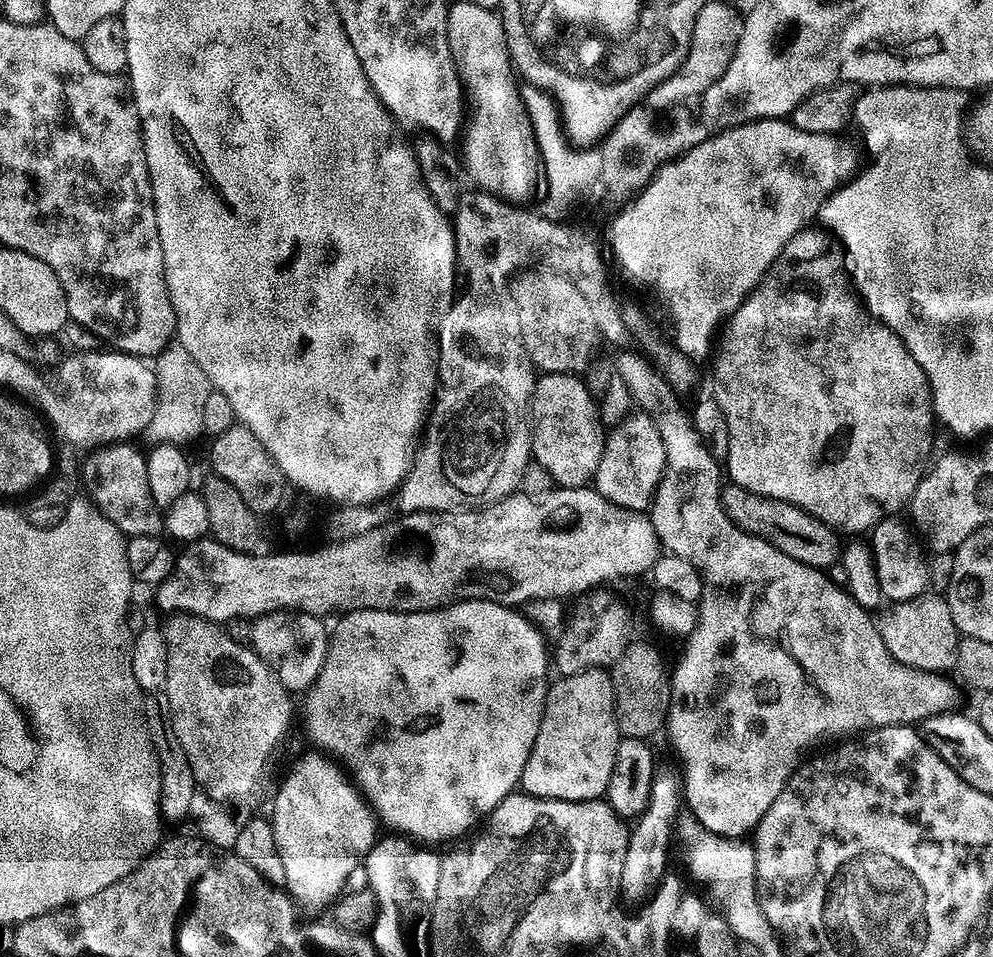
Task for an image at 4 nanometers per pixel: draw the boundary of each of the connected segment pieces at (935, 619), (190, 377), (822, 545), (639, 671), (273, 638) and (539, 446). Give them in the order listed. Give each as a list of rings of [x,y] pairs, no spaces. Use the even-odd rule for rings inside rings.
[[[923,594],[913,600],[893,603],[889,608],[889,612],[884,616],[884,621],[879,621],[878,627],[882,642],[886,646],[886,650],[890,650],[890,654],[894,659],[922,672],[948,674],[951,673],[951,669],[953,671],[957,667],[956,659],[958,658],[962,637],[959,630],[954,626],[954,618],[950,614],[950,606],[943,595]]]
[[[173,341],[155,357],[157,403],[154,418],[146,429],[146,436],[153,443],[185,443],[194,436],[203,433],[202,419],[207,395],[214,391],[202,366],[192,358],[180,341]]]
[[[731,482],[721,487],[720,500],[724,504],[726,514],[739,528],[770,542],[775,548],[782,550],[782,554],[790,554],[790,558],[806,566],[828,570],[841,559],[841,537],[826,527],[821,520],[790,502],[754,494]]]
[[[629,643],[622,658],[612,665],[610,675],[616,699],[616,725],[621,737],[648,740],[659,728],[661,731],[668,718],[672,686],[669,673],[664,673],[659,654],[648,644]]]
[[[291,610],[258,616],[252,621],[250,647],[266,662],[284,688],[293,694],[304,694],[319,678],[326,662],[330,632],[327,627],[324,629],[324,623],[319,616]]]
[[[545,372],[532,395],[532,455],[562,488],[585,487],[595,477],[604,453],[606,426],[600,421],[597,401],[576,374]]]

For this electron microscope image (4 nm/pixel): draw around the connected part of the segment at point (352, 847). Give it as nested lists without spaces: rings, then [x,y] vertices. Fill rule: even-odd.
[[[311,750],[292,764],[288,777],[276,792],[270,819],[274,830],[274,842],[286,866],[283,887],[297,905],[308,908],[324,908],[344,892],[346,878],[354,866],[363,864],[371,848],[376,845],[378,817],[363,791],[354,783],[353,777],[331,755],[320,750]]]

